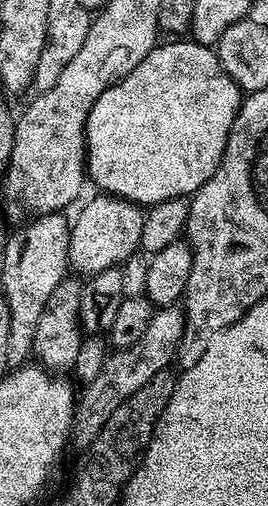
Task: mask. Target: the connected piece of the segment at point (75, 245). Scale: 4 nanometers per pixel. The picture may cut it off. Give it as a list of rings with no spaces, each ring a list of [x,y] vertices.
[[[97,193],[94,196],[76,208],[77,216],[72,216],[69,229],[69,265],[74,272],[78,271],[78,276],[87,275],[83,277],[104,276],[101,275],[104,271],[120,268],[137,253],[145,217],[145,211],[138,204],[120,199],[118,195]]]

